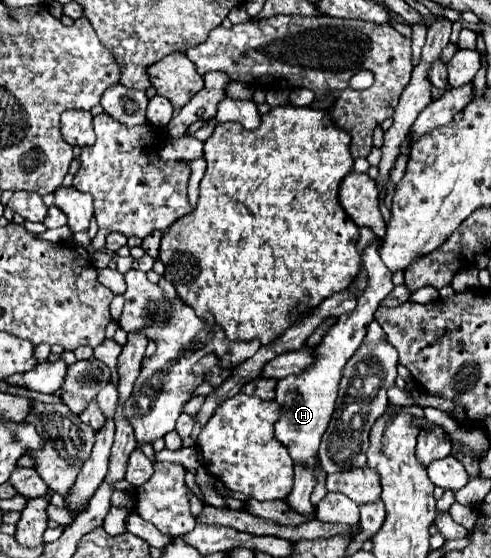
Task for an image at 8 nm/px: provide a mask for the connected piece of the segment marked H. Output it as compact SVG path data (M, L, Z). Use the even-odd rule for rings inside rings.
M373 240L363 250L363 268L369 274L369 286L363 292L363 296L357 298L355 310L339 316L337 324L325 334L323 342L313 348L317 352L315 364L311 368L307 368L299 376L287 376L287 378L279 380L277 390L275 390L277 392L275 400L283 406L281 418L275 424L275 438L283 446L287 446L287 450L289 450L289 454L291 454L291 458L295 464L303 464L314 470L316 476L319 476L317 486L315 486L315 490L311 494L311 502L313 502L314 506L327 494L327 490L323 486L325 472L319 466L318 449L321 436L327 430L327 424L329 424L331 414L333 414L333 406L335 406L335 400L337 400L337 390L339 390L339 380L341 380L343 366L345 366L347 358L351 358L353 352L363 342L367 326L373 322L373 314L375 314L379 302L393 290L391 272L381 262L377 248L379 248L379 240Z

